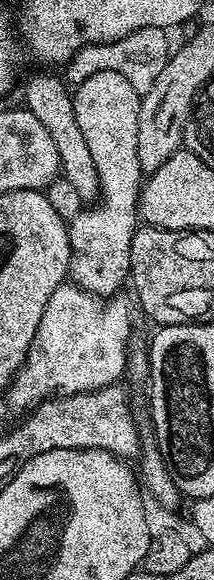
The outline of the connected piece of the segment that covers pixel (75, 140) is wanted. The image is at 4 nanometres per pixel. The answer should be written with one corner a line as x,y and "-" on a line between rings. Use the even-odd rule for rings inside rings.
32,74
24,86
23,105
30,112
34,112
34,116
38,116
42,124
46,124
46,132
54,136
54,148
58,148
60,157
61,175
73,188
78,188
81,203
95,203
100,196
98,170
94,168
90,148
86,148
86,140
82,137
82,131
78,129
78,120
74,120
72,94
69,87
52,74

